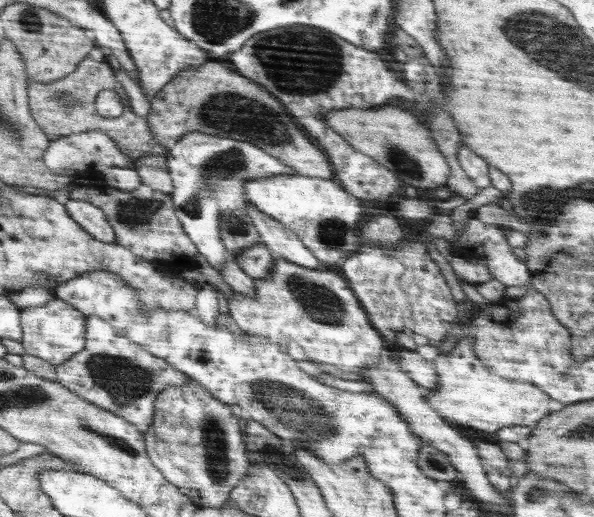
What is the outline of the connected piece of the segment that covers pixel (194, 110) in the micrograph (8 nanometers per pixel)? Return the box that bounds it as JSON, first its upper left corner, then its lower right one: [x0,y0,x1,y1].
[145,59,333,179]

